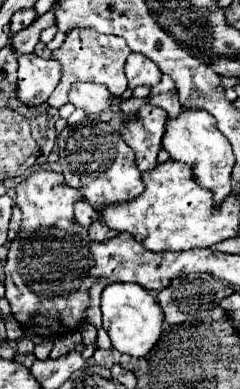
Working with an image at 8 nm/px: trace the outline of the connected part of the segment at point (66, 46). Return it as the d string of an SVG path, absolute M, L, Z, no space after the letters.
M91 27L85 29L71 29L67 33L65 43L53 51L53 59L57 59L63 67L63 77L59 81L59 85L55 87L55 93L49 97L49 103L53 107L61 107L68 103L68 92L73 87L75 81L95 81L95 83L105 83L109 87L109 91L119 97L125 89L127 89L127 79L123 73L123 65L127 55L131 53L129 45L125 43L125 39L117 37L117 35L101 35L97 31L93 31Z

